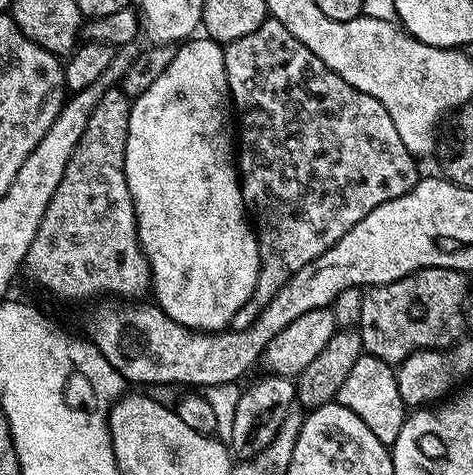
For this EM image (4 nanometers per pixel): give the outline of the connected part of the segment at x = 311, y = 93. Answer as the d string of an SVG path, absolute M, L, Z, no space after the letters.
M268 18L261 26L257 26L257 30L253 30L253 34L245 34L245 38L237 38L226 44L223 57L225 58L227 89L231 91L233 112L237 117L237 167L243 186L243 203L247 205L255 235L259 238L257 286L249 302L245 302L245 306L241 306L237 314L233 314L230 322L232 329L245 330L255 321L257 314L265 310L265 306L269 306L269 300L273 298L273 294L277 294L277 290L281 290L281 286L285 286L288 278L297 274L297 270L301 270L301 266L313 263L321 254L325 254L325 250L329 250L329 246L345 238L345 234L349 234L349 230L353 230L353 226L357 226L357 222L361 222L361 218L365 218L369 210L381 206L381 202L401 198L401 194L413 190L413 186L421 179L421 172L415 165L418 164L416 157L412 156L409 150L405 150L405 142L401 142L401 134L397 134L397 126L393 126L393 118L389 118L389 110L385 110L385 106L381 106L377 98L349 86L345 78L329 70L329 66L325 66L325 62L321 62L321 58L317 58L317 54L313 54L309 46L297 42L297 38L293 38L293 34L289 34L289 30L281 26L281 22Z

